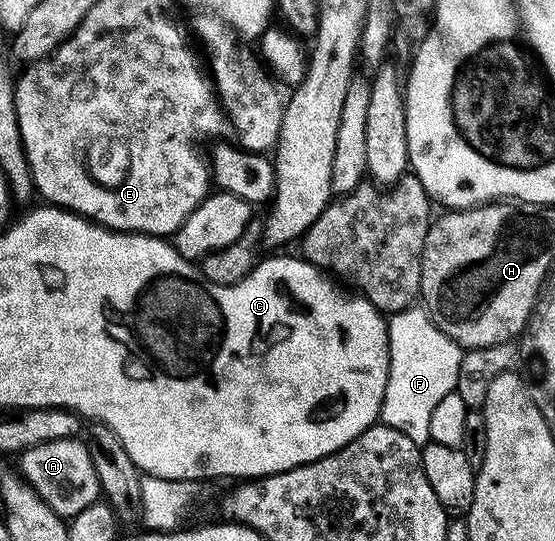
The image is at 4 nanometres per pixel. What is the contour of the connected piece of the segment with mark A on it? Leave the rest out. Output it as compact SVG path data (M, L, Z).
M67 437L66 439L54 439L54 443L38 443L38 447L30 447L19 454L18 461L20 461L20 467L18 467L20 477L50 507L50 511L56 512L62 518L74 518L80 512L101 500L102 492L98 475L95 474L90 451L83 440L76 437Z

